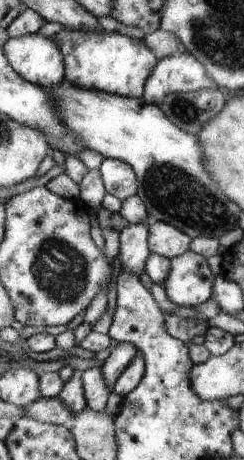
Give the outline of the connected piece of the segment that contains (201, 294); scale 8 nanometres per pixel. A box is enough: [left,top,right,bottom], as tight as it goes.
[162,249,214,307]

